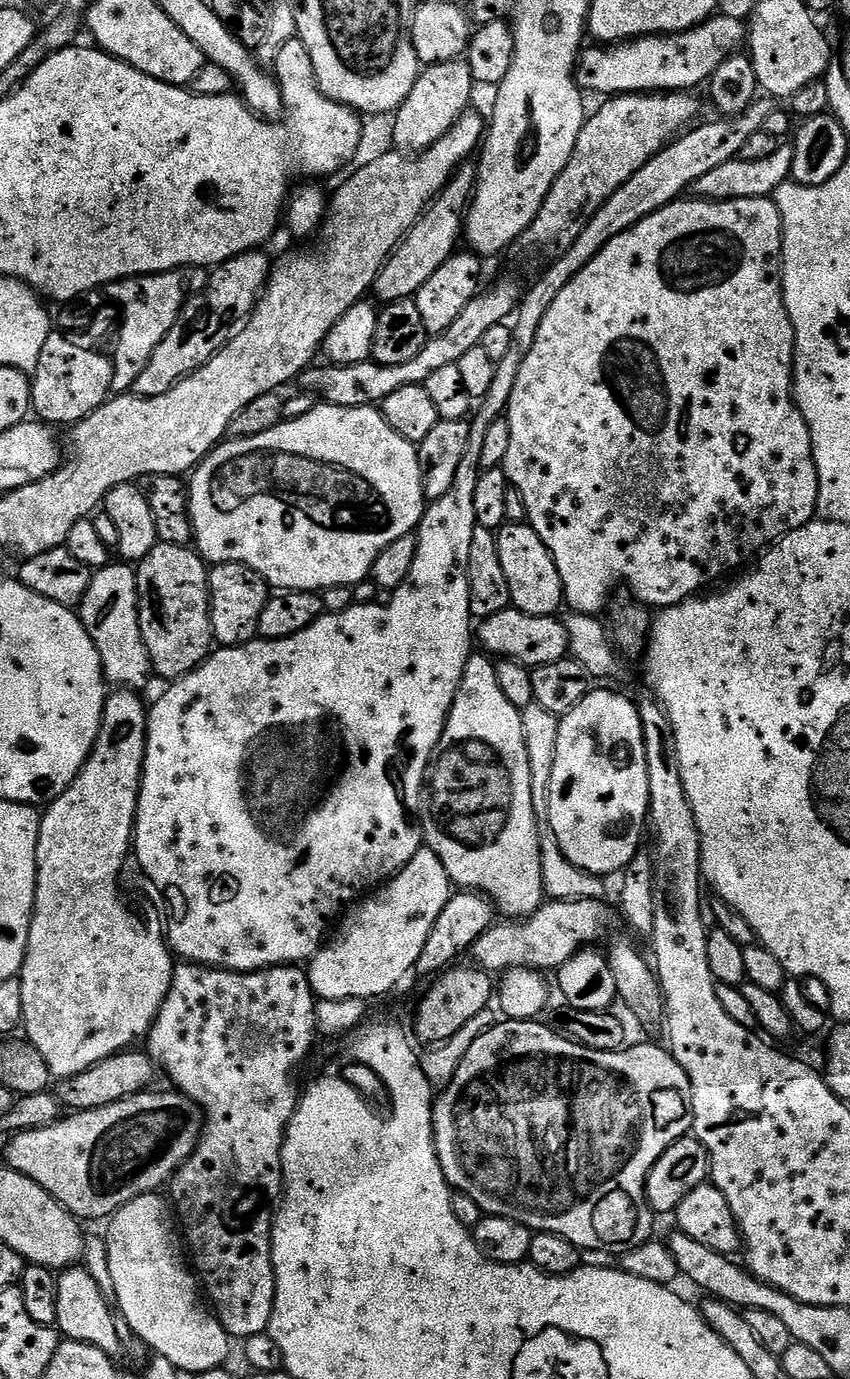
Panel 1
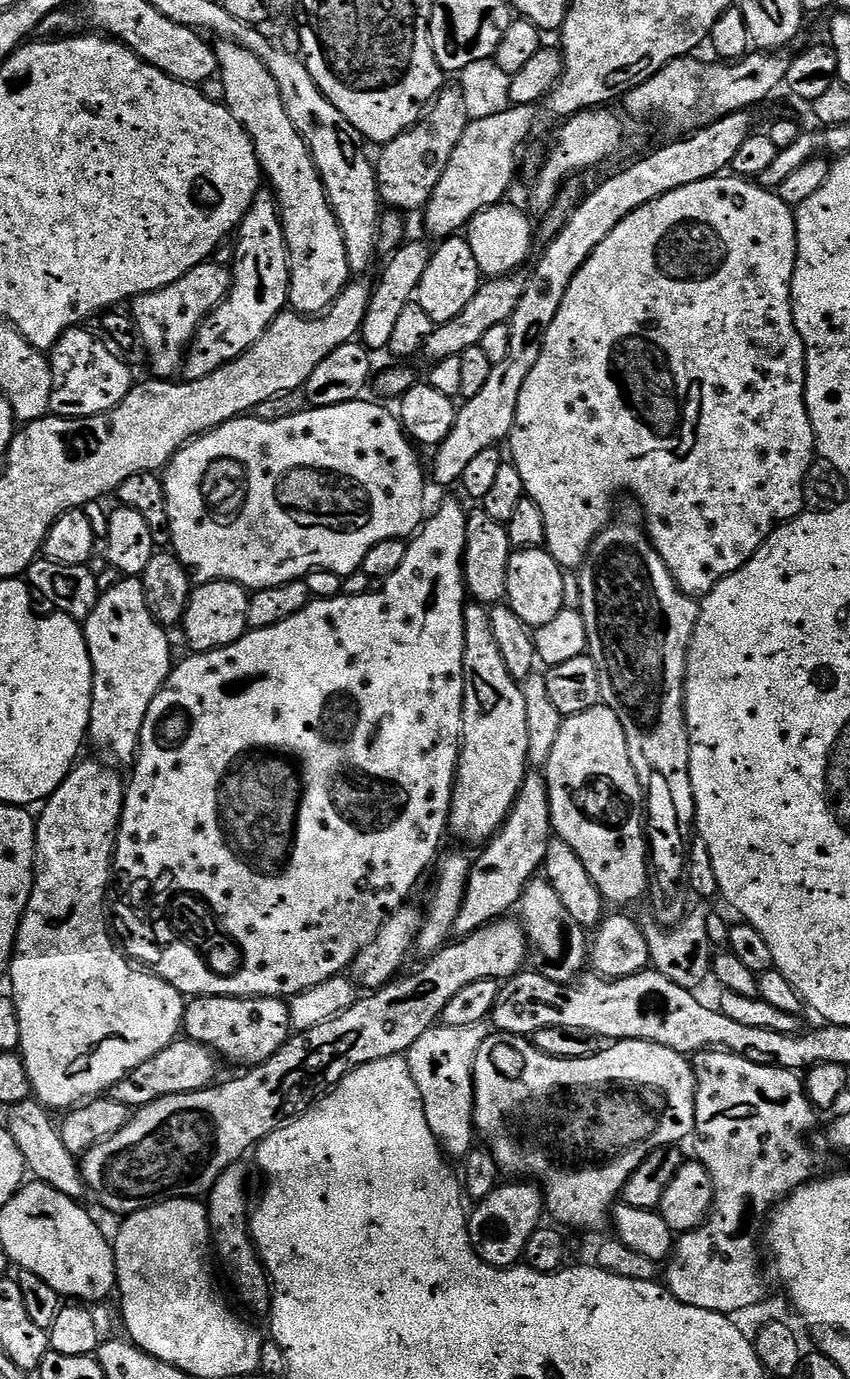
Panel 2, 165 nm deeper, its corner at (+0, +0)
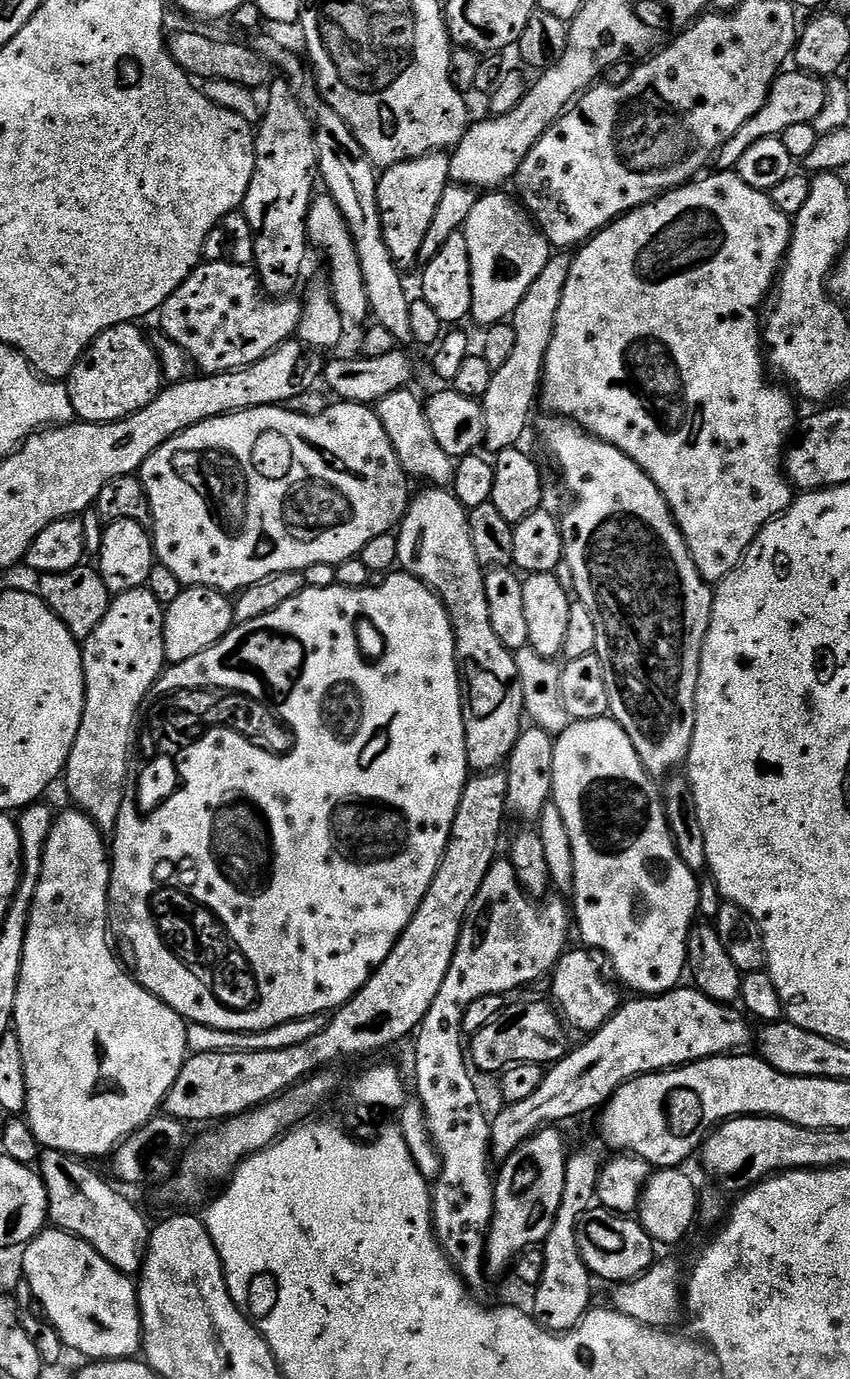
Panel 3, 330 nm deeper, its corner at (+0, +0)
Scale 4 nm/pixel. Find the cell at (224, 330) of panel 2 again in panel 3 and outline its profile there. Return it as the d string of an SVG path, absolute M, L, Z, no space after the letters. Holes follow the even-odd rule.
M274 84L267 89L268 105L265 108L263 105L260 129L254 133L254 174L246 190L242 213L252 231L252 256L256 259L254 267L261 289L269 297L288 298L295 293L292 291L310 253L308 211L314 199L312 176L314 180L317 171L316 134L314 121L301 97L297 93L295 96L288 84Z

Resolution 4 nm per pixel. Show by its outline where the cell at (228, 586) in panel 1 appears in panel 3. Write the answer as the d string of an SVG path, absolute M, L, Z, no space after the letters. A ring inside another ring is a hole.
M185 587L164 610L164 658L169 665L186 662L202 650L210 650L234 627L234 604L213 588Z

